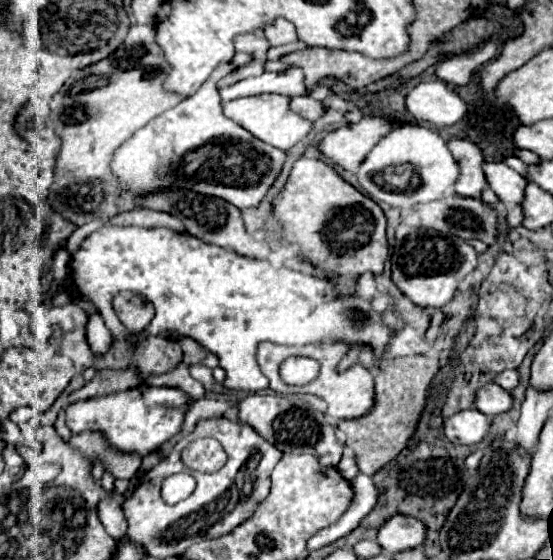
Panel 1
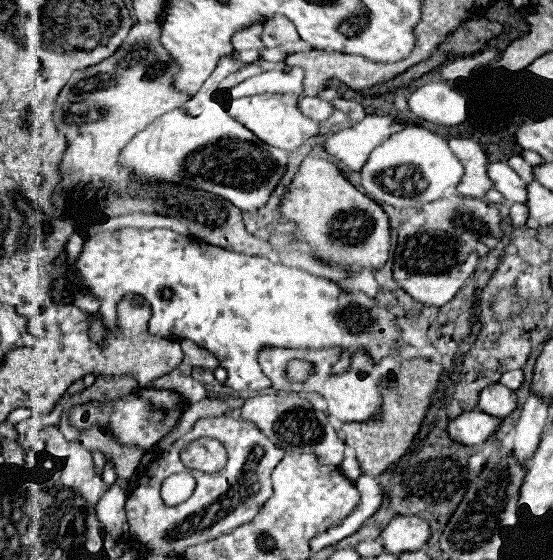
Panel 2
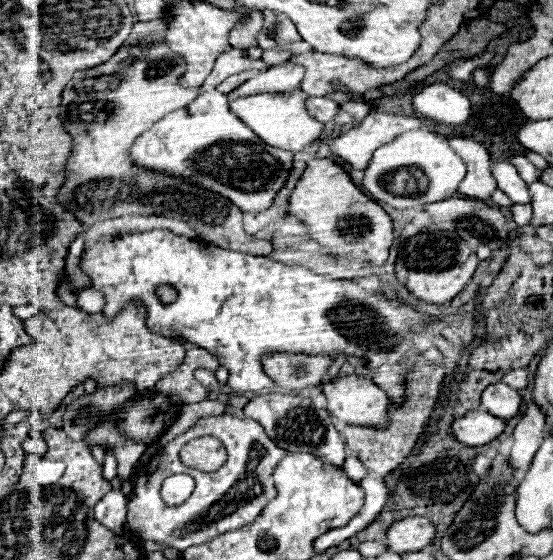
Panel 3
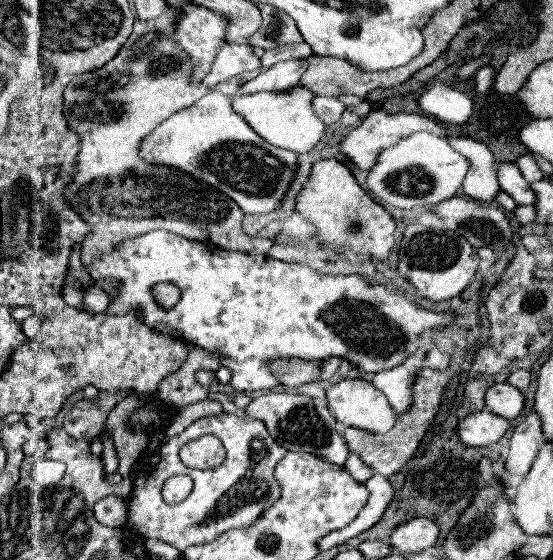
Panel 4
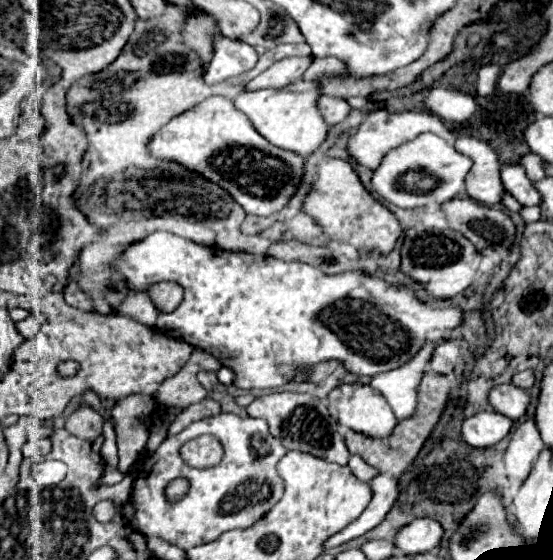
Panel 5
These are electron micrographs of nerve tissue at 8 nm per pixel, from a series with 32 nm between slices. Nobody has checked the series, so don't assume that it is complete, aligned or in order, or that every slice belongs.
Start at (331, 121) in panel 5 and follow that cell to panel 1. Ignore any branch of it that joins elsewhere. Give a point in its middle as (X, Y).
(313, 110)

